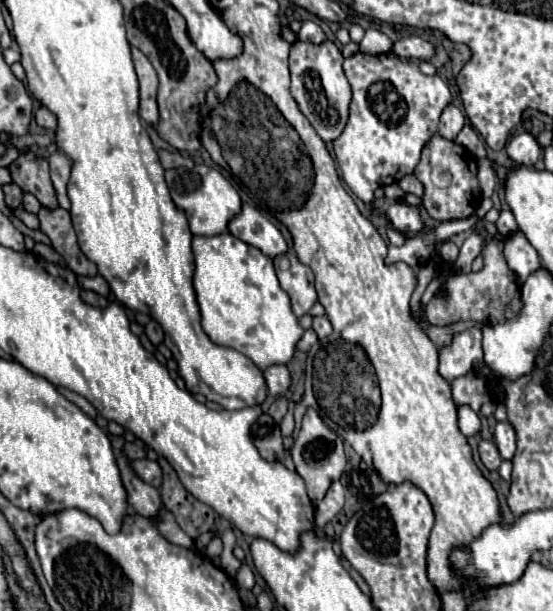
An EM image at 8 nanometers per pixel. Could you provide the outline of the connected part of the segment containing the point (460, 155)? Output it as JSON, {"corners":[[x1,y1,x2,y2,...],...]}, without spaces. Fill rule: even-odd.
{"corners":[[435,134,423,148,421,162,415,168,415,176,425,186,423,206,431,218,443,222,443,220,469,218,475,214,481,202,481,190,477,180,477,160,463,146,455,144,453,140,441,138,441,134]]}

